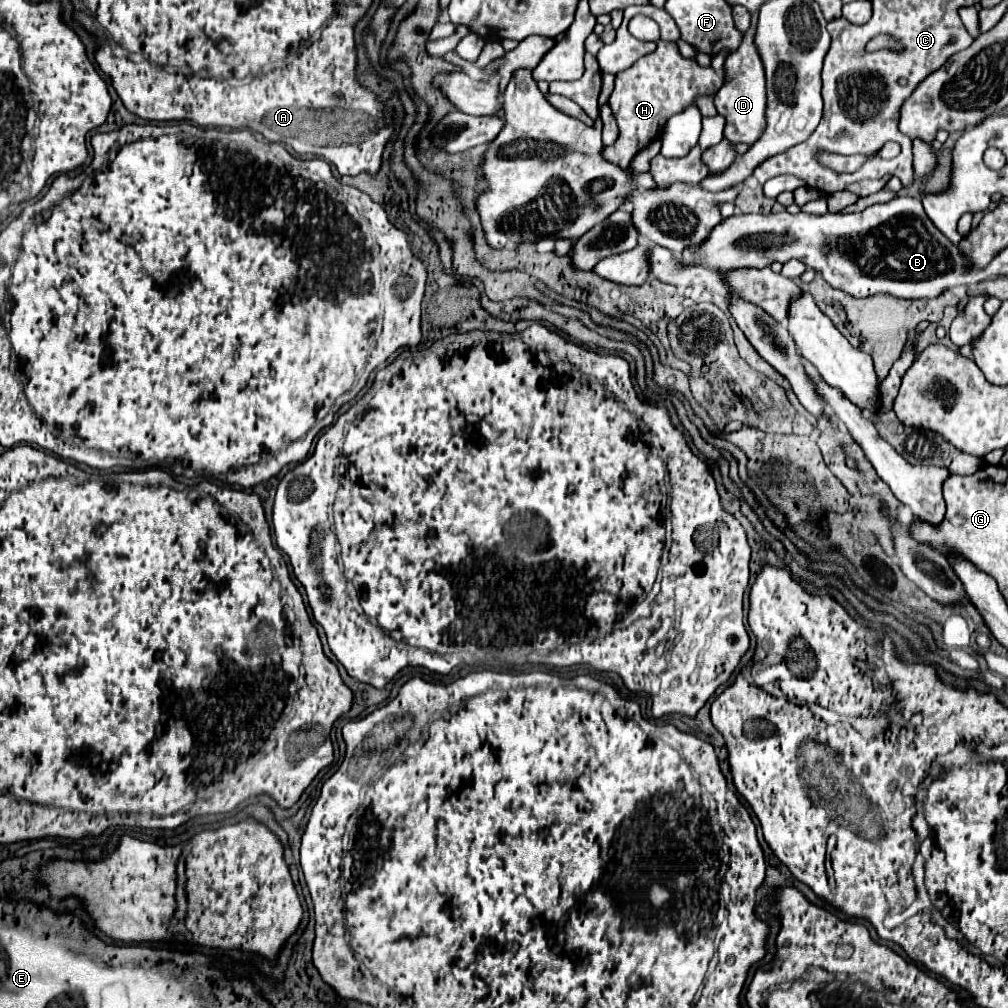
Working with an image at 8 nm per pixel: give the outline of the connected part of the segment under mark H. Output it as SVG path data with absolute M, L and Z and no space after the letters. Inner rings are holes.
M659 41L657 49L651 55L645 55L645 59L639 59L631 69L625 69L623 73L615 75L615 89L611 93L609 107L613 109L617 125L621 129L621 139L619 139L619 143L605 147L605 159L613 159L613 163L617 163L619 167L629 167L629 163L637 155L637 151L647 147L653 141L655 133L661 135L661 131L671 115L675 115L677 111L683 111L689 103L695 103L697 95L717 91L721 87L721 81L723 81L723 77L719 77L711 67L701 67L695 59L685 59L679 53L677 43ZM617 147L637 147L637 151L617 151Z

